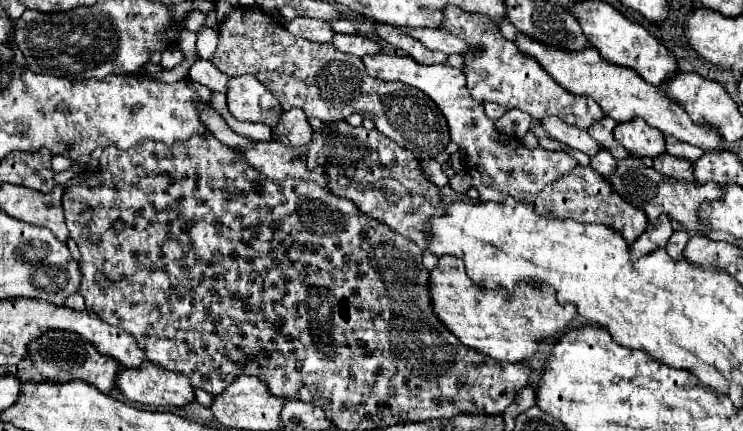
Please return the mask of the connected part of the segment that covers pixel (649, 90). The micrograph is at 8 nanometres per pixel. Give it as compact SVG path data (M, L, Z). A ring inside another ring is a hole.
M519 33L515 45L519 47L519 51L533 55L561 87L565 87L573 95L589 95L591 99L595 99L597 105L603 109L603 113L607 113L607 117L615 119L617 123L641 117L647 121L647 125L663 131L665 135L673 135L683 143L701 147L705 151L723 151L723 137L715 127L691 121L691 117L683 111L683 107L679 107L669 95L665 95L665 91L645 83L633 69L605 61L597 49L585 49L579 53L553 49L545 47L543 43L537 43L535 39L527 39L527 35L523 33Z

